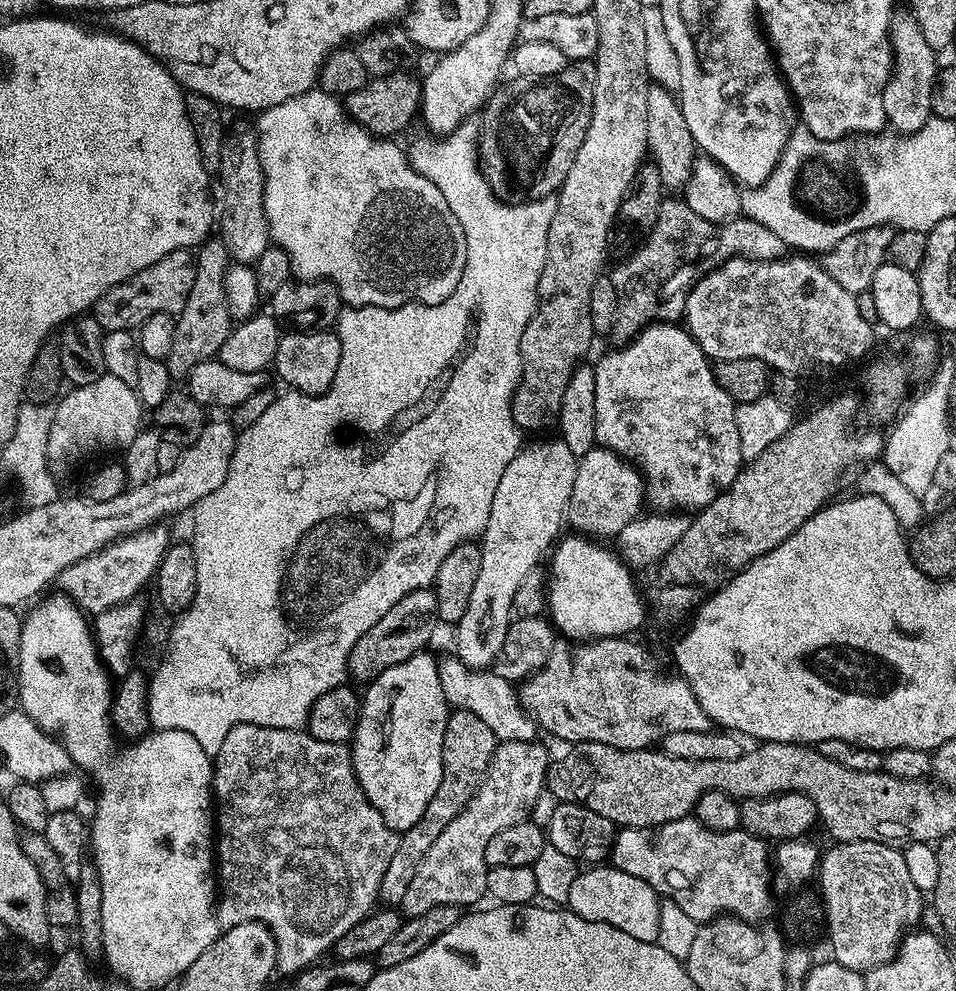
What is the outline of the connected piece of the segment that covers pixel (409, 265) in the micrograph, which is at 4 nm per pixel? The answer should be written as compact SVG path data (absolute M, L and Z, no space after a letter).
M323 90L304 92L286 102L278 102L278 106L270 106L255 117L254 131L260 166L264 172L264 210L268 235L271 243L290 258L290 266L299 279L329 280L340 291L341 301L353 308L397 308L413 301L417 304L437 304L446 302L446 298L458 290L458 282L462 282L462 274L466 270L466 234L462 234L462 226L458 226L458 218L454 218L450 202L442 198L442 190L414 171L405 149L400 149L395 139L372 135L349 117L345 105L337 97Z

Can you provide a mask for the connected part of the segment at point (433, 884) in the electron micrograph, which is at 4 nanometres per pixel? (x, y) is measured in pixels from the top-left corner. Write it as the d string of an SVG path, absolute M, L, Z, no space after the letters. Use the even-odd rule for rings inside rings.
M506 740L496 745L490 766L484 775L484 781L470 798L470 802L438 834L434 846L426 850L426 858L414 870L414 878L410 878L410 886L398 908L405 917L426 914L426 910L434 910L434 906L454 906L460 908L464 904L472 904L479 896L486 893L486 846L494 834L506 830L506 826L520 824L533 814L532 807L536 799L546 788L546 777L550 767L548 752L540 742L526 740Z

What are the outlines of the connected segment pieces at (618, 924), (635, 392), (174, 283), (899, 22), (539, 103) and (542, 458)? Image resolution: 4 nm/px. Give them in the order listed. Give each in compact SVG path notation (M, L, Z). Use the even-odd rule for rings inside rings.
M588 866L577 871L566 904L571 912L590 922L609 924L630 934L630 938L638 938L638 942L654 944L658 938L661 903L661 897L642 878L611 866Z
M653 323L648 327L643 328L636 337L634 337L624 347L613 347L610 352L606 353L600 361L594 364L596 370L596 377L594 378L594 422L596 423L596 443L599 447L609 448L611 452L617 452L623 460L627 460L629 464L636 465L640 469L644 478L644 494L649 505L653 504L653 509L660 512L675 512L677 510L688 510L684 508L692 508L691 510L699 510L705 508L707 504L713 500L716 496L720 496L728 487L734 482L734 478L738 478L740 469L745 463L742 458L742 442L738 442L738 422L736 421L736 401L730 398L730 394L726 394L726 390L722 390L722 386L718 386L716 381L716 374L713 365L710 363L707 356L704 355L704 351L698 346L698 342L689 334L687 327L681 326L679 323Z
M186 248L174 250L174 254L166 254L166 258L154 262L154 266L146 266L146 270L102 294L94 306L96 321L105 332L113 332L139 329L140 324L150 318L150 314L179 314L182 306L186 306L186 298L190 298L190 286L194 286L195 273L195 255Z
M910 14L897 15L892 22L892 77L884 87L884 118L891 131L907 134L922 130L932 116L932 91L936 85L938 53L922 38L918 22Z
M581 60L569 63L558 75L549 76L547 79L532 78L527 80L524 78L512 78L509 84L501 83L496 91L488 97L482 109L482 115L479 117L481 120L478 120L478 151L480 154L480 171L483 172L490 190L498 199L503 200L506 204L527 204L529 200L542 200L560 191L562 182L566 182L566 174L570 174L570 166L572 165L574 154L578 150L578 146L582 146L582 138L586 138L586 130L590 126L592 107L594 106L592 85L595 82L595 63L592 60Z
M553 438L523 445L506 466L494 492L486 530L480 537L482 561L478 579L466 613L454 628L454 654L467 668L487 669L500 652L511 628L510 612L526 574L535 571L542 556L545 557L557 541L560 528L563 529L577 462L577 453L570 450L564 440Z

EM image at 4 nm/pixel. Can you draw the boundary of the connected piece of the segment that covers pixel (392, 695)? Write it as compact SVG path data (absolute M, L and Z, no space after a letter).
M427 651L415 652L406 662L371 681L362 692L360 717L350 741L352 766L370 806L396 833L410 830L442 782L442 738L450 706L438 678L438 660Z

